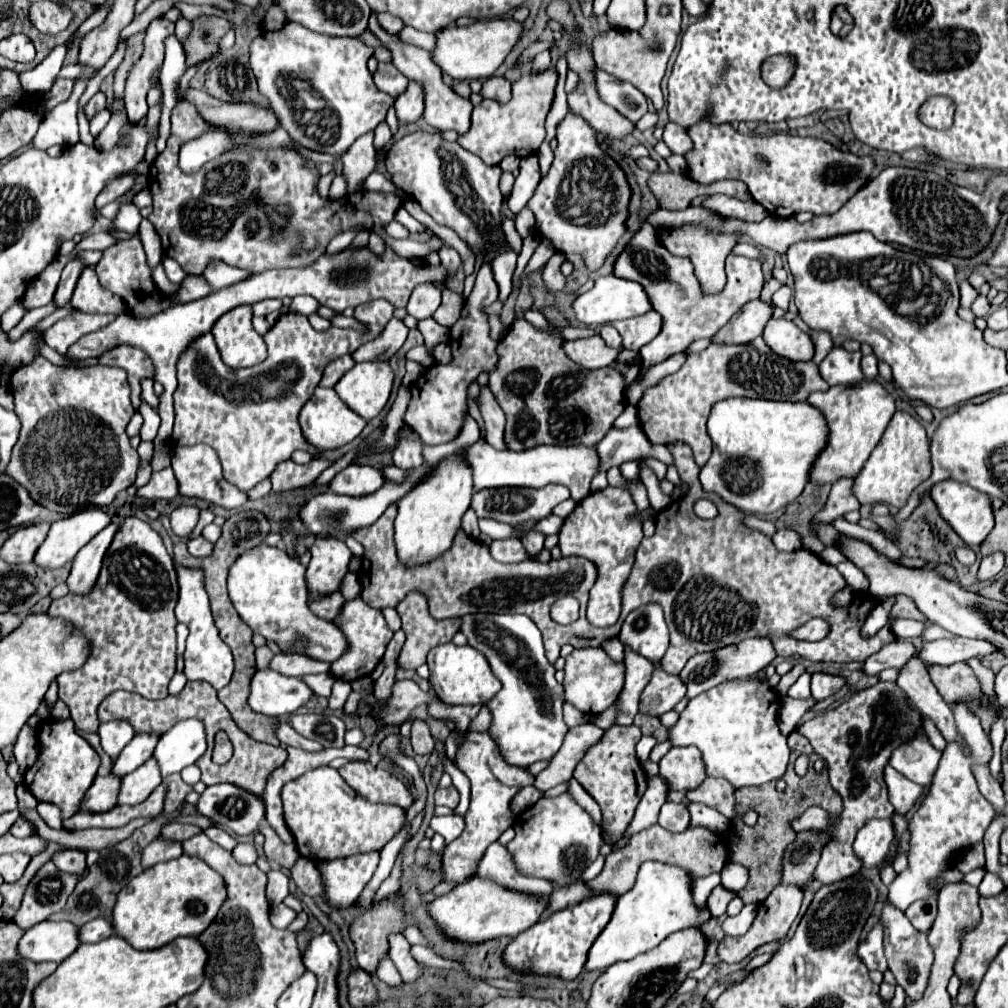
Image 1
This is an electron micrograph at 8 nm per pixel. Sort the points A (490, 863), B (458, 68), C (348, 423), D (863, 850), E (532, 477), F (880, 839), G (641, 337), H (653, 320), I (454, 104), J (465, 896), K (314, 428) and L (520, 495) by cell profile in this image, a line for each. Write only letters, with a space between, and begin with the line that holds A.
A
B
C K
D F
E
G H
I
J
L

